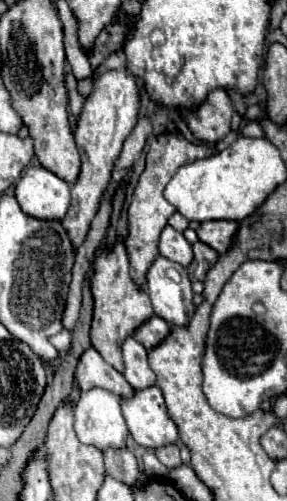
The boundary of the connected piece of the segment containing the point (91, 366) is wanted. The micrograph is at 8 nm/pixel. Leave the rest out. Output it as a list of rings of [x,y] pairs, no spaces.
[[[94,348],[82,354],[76,368],[76,382],[82,392],[88,392],[92,388],[104,388],[116,394],[118,398],[134,396],[134,388],[126,382],[126,378],[120,372],[116,372],[110,364],[106,364]]]

